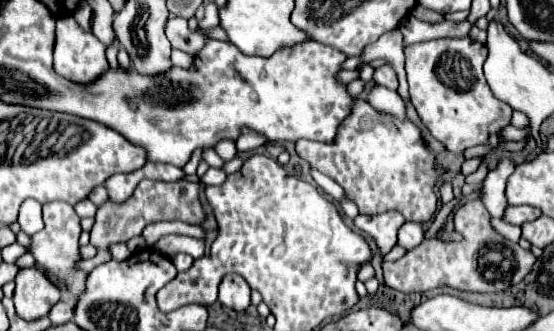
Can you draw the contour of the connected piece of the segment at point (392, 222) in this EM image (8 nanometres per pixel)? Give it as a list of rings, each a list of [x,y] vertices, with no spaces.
[[[385,211],[373,217],[367,215],[357,215],[353,219],[355,227],[367,235],[371,235],[377,243],[377,247],[381,249],[381,253],[389,253],[393,249],[393,245],[397,243],[397,231],[399,227],[405,223],[403,215],[399,211]]]

